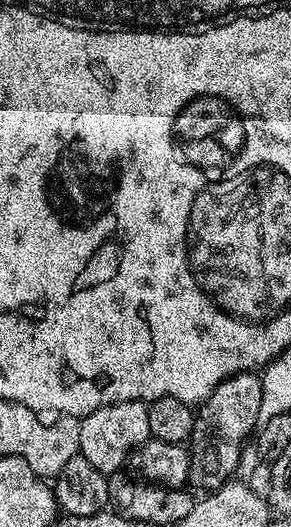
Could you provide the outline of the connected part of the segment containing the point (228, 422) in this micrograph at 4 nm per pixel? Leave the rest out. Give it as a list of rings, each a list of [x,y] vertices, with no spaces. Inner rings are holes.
[[[249,372],[235,374],[202,403],[199,403],[194,432],[190,439],[190,482],[200,492],[211,492],[219,486],[225,486],[240,466],[240,453],[244,450],[244,441],[253,437],[258,426],[258,408],[262,408],[262,384],[260,374]]]

